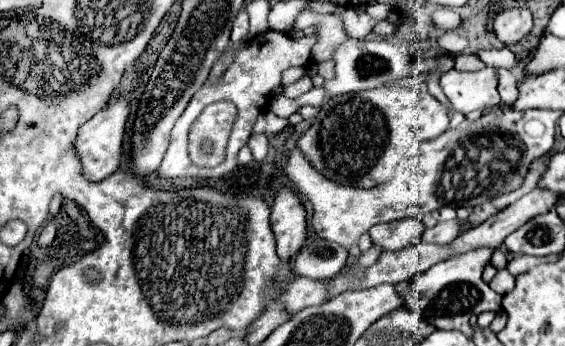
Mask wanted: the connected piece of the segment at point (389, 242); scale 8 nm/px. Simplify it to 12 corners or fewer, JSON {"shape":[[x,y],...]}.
{"shape":[[418,220],[376,224],[370,228],[374,246],[396,252],[420,242]]}

